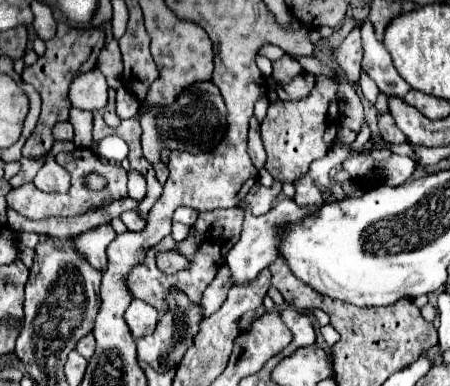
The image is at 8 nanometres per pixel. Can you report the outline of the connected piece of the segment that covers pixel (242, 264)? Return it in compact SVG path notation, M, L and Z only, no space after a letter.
M280 199L266 215L260 215L260 217L254 217L248 211L244 217L240 239L236 241L236 245L226 255L226 261L230 267L230 287L240 287L240 285L252 283L260 275L260 271L268 269L268 265L278 257L278 251L276 251L278 227L284 223L300 221L302 217L306 217L310 213L316 213L316 209L300 209L292 199Z

